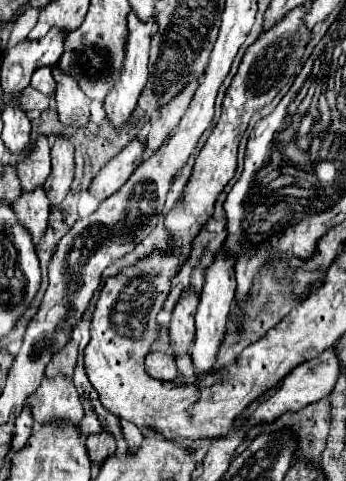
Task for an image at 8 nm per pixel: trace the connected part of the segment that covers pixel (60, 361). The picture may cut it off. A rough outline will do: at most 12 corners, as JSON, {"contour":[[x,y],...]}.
{"contour":[[72,340],[54,352],[46,374],[72,376],[78,346]]}

